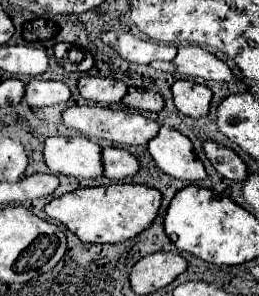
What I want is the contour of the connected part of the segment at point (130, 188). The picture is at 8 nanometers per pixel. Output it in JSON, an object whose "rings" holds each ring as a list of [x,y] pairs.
{"rings":[[[117,183],[109,187],[89,187],[71,191],[63,197],[53,199],[45,207],[45,213],[51,219],[63,223],[85,243],[123,243],[145,231],[157,217],[159,207],[161,193],[157,189],[135,183]]]}

